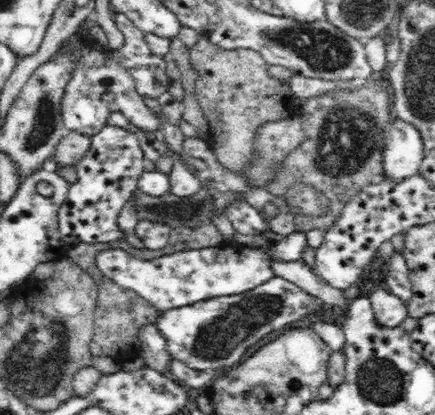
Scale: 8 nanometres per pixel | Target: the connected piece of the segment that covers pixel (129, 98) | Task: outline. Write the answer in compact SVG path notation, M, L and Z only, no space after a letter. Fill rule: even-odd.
M91 45L82 53L78 67L72 73L72 79L65 87L65 95L61 101L63 122L69 133L78 132L93 136L106 125L106 119L112 112L120 112L142 131L154 132L162 129L164 117L158 118L142 100L143 97L135 91L134 78L130 72L124 67L119 67L108 52L99 51ZM104 95L110 95L112 101L104 101Z

